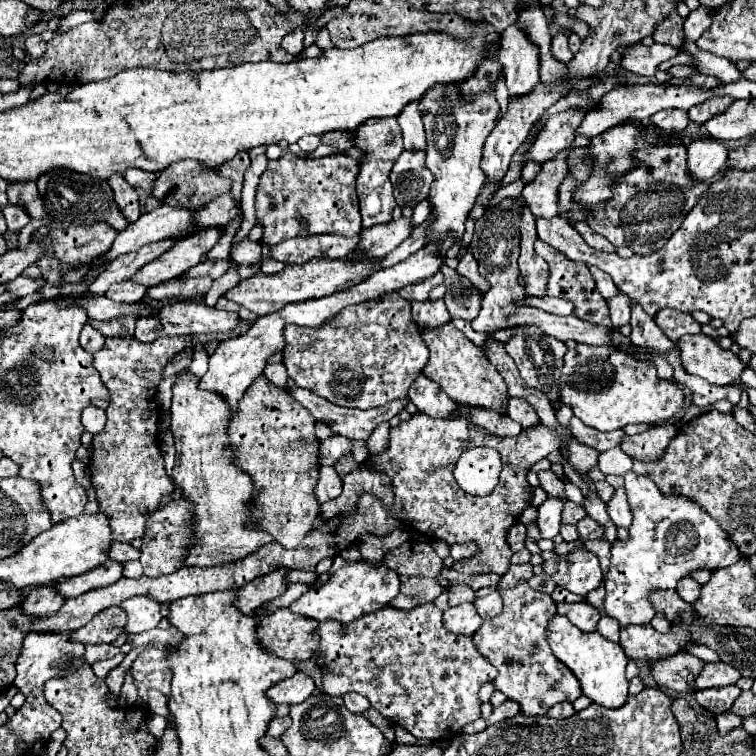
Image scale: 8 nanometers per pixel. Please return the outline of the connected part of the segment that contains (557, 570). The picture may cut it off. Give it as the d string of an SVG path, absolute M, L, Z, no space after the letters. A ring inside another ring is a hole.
M576 549L558 559L544 561L544 571L554 577L556 585L576 595L586 595L596 589L602 579L598 557L586 549Z

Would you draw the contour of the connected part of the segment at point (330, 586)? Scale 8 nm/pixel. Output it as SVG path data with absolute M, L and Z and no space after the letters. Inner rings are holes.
M360 559L356 563L350 563L342 569L338 569L336 573L332 573L324 585L312 587L308 593L304 593L300 599L296 599L290 605L290 609L294 613L312 617L318 621L336 619L336 621L348 623L366 613L374 613L374 611L382 609L398 595L398 591L400 591L400 579L394 569L390 569L386 565L378 565L374 561Z

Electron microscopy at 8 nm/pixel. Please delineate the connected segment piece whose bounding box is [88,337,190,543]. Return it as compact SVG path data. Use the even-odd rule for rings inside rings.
M108 337L104 347L98 353L94 353L94 365L104 385L110 389L110 407L106 409L106 427L92 439L92 461L88 469L90 481L96 489L100 511L106 511L112 517L114 541L130 543L132 539L140 539L146 531L148 517L160 509L162 497L174 491L172 481L164 469L164 457L158 451L158 407L154 401L154 393L164 365L186 347L190 347L188 337L158 337L154 343L142 343L124 337Z

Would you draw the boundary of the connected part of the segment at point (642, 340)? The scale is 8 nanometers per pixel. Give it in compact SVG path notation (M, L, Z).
M632 301L630 325L632 325L630 339L634 345L652 347L656 351L670 351L674 347L674 343L668 341L668 337L664 337L660 327L654 323L654 319L640 305L636 305L636 301Z

